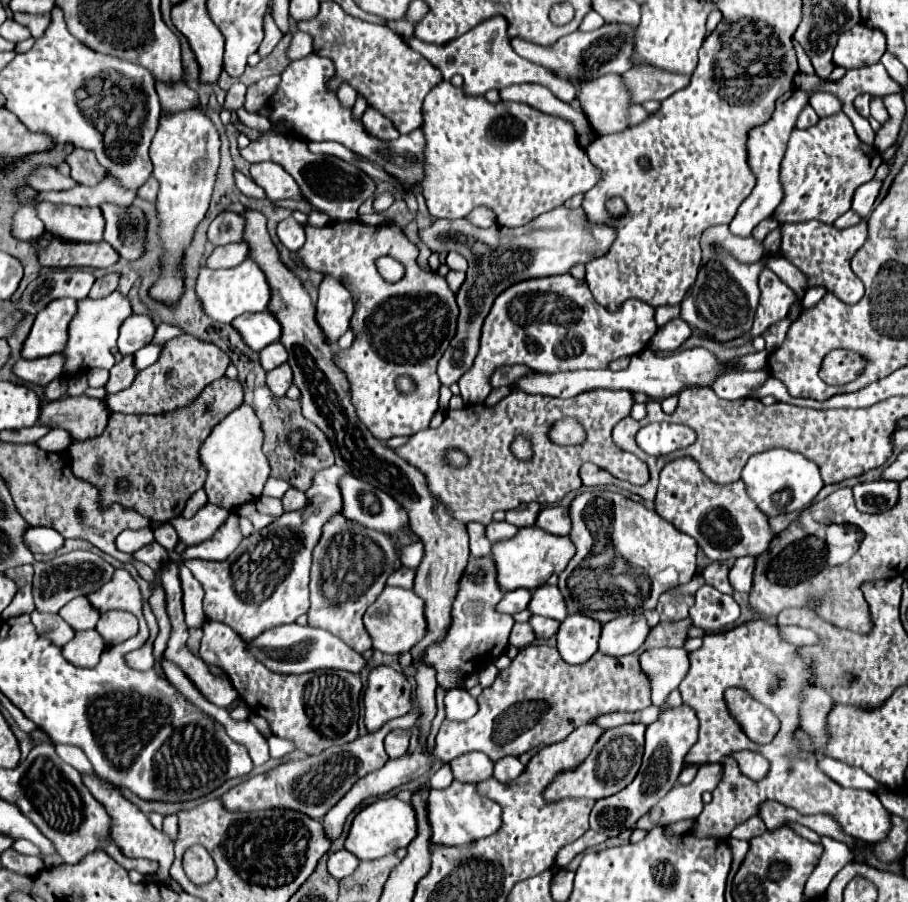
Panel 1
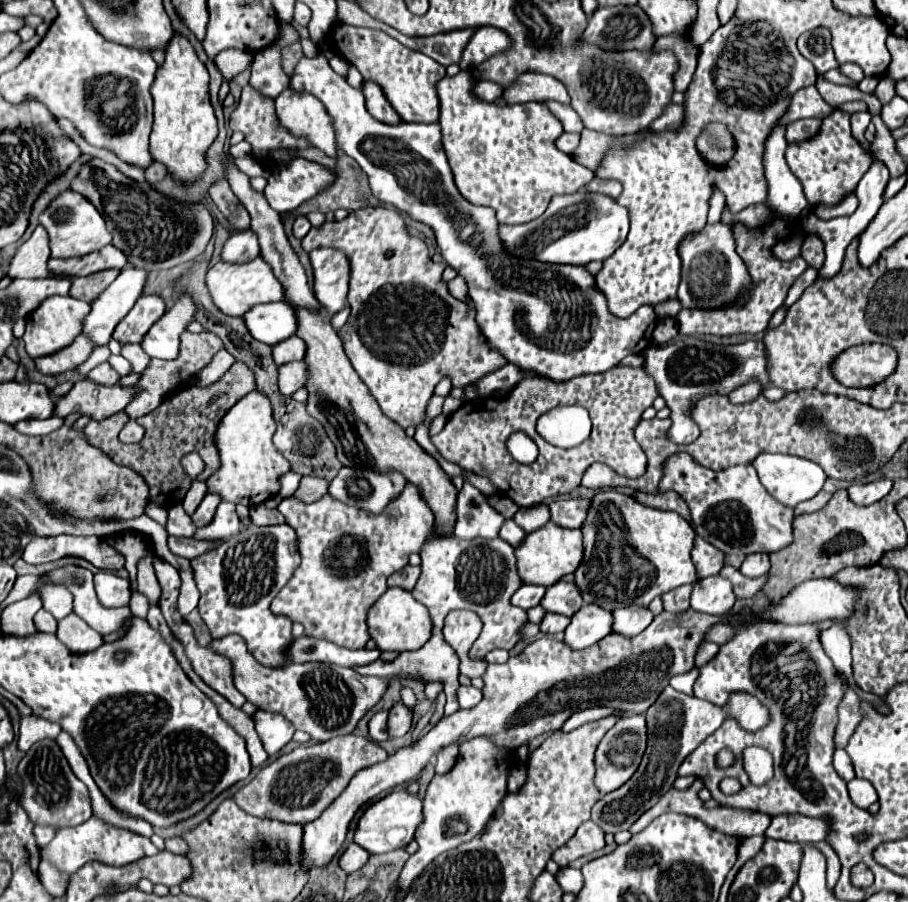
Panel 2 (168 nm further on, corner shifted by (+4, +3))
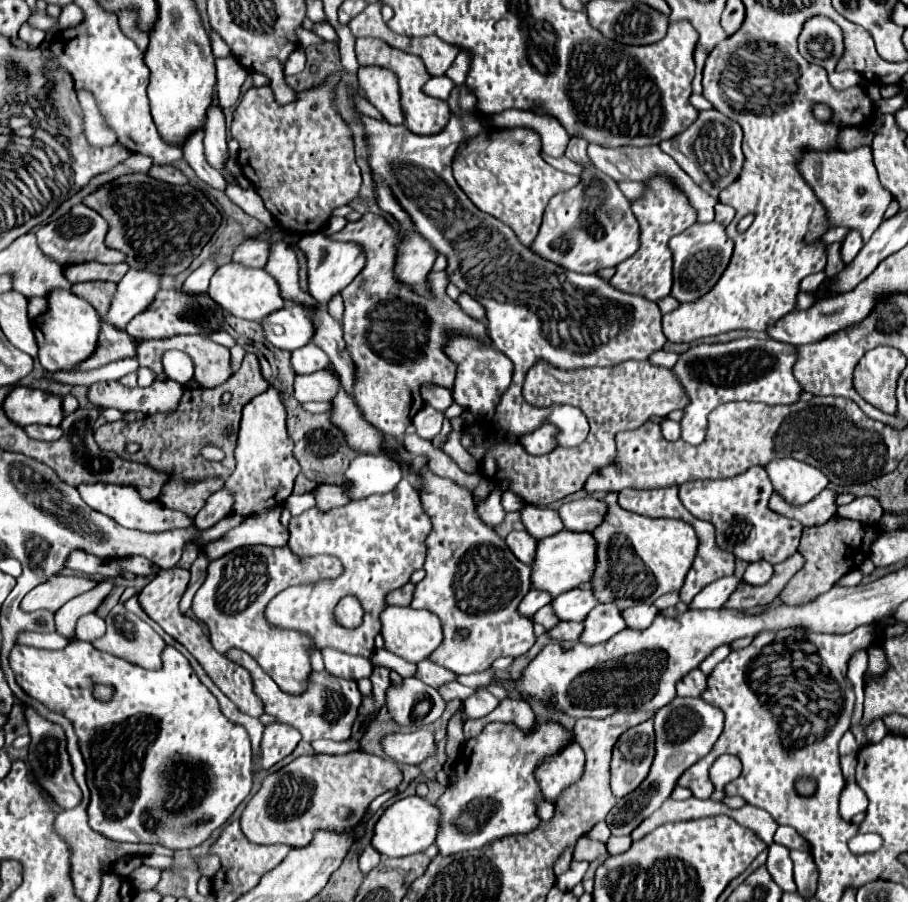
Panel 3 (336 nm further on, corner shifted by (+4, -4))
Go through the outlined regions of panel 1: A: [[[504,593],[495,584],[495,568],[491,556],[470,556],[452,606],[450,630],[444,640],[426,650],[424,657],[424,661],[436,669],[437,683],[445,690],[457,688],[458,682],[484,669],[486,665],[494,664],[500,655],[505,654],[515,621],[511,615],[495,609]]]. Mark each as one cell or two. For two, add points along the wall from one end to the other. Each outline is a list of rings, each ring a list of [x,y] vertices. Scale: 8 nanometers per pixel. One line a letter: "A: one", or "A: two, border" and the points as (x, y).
A: one

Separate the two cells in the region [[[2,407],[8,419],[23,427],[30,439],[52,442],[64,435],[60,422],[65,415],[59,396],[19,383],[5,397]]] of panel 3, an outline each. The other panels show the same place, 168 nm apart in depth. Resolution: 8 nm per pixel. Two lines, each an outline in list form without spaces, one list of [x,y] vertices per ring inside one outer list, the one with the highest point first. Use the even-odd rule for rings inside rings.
[[[13,386],[3,401],[4,413],[20,427],[28,425],[60,426],[65,417],[62,398],[43,389]]]
[[[28,425],[23,429],[26,435],[30,439],[35,439],[35,441],[57,441],[64,435],[64,431],[60,426]]]

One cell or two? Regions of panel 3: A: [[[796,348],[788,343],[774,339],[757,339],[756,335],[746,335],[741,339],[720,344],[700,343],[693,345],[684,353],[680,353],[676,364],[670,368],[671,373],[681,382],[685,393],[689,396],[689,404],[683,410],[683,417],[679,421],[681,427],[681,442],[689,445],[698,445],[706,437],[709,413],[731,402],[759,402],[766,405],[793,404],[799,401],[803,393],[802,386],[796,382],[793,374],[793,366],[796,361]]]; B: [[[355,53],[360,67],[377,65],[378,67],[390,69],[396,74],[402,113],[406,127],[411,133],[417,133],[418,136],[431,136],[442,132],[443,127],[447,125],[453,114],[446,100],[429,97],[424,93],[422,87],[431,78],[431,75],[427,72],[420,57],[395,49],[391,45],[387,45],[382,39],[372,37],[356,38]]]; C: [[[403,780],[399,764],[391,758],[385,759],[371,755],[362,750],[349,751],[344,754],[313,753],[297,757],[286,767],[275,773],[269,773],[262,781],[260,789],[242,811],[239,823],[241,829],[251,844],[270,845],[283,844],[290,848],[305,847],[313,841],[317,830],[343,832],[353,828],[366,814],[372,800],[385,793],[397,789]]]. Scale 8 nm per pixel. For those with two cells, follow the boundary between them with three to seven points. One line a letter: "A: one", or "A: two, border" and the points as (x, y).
A: one
B: one
C: one

